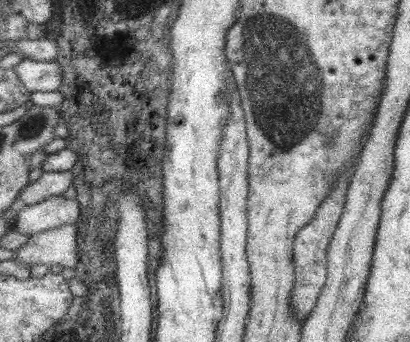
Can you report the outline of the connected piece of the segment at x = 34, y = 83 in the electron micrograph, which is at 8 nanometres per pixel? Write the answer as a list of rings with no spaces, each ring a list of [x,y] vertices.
[[[24,59],[14,67],[18,80],[32,92],[52,92],[62,84],[62,67],[54,61]]]

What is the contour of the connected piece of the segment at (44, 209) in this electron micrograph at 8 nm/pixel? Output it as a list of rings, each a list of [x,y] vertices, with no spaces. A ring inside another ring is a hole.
[[[50,196],[43,202],[18,207],[14,214],[14,226],[22,234],[30,236],[46,229],[62,225],[74,225],[80,218],[80,202],[64,196]]]

